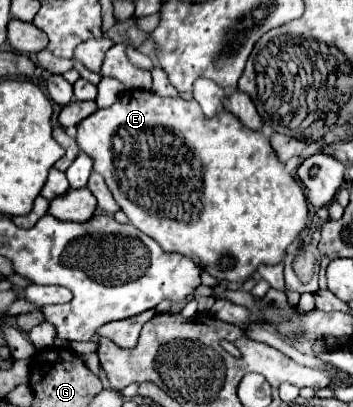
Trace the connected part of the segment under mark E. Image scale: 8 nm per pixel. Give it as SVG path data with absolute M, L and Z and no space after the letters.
M134 89L112 107L86 117L78 125L76 141L94 159L94 171L106 179L116 203L136 229L152 237L164 251L194 259L216 279L244 281L260 263L284 261L286 247L306 227L308 205L300 183L274 155L268 137L244 127L226 109L208 119L194 99L160 97Z

